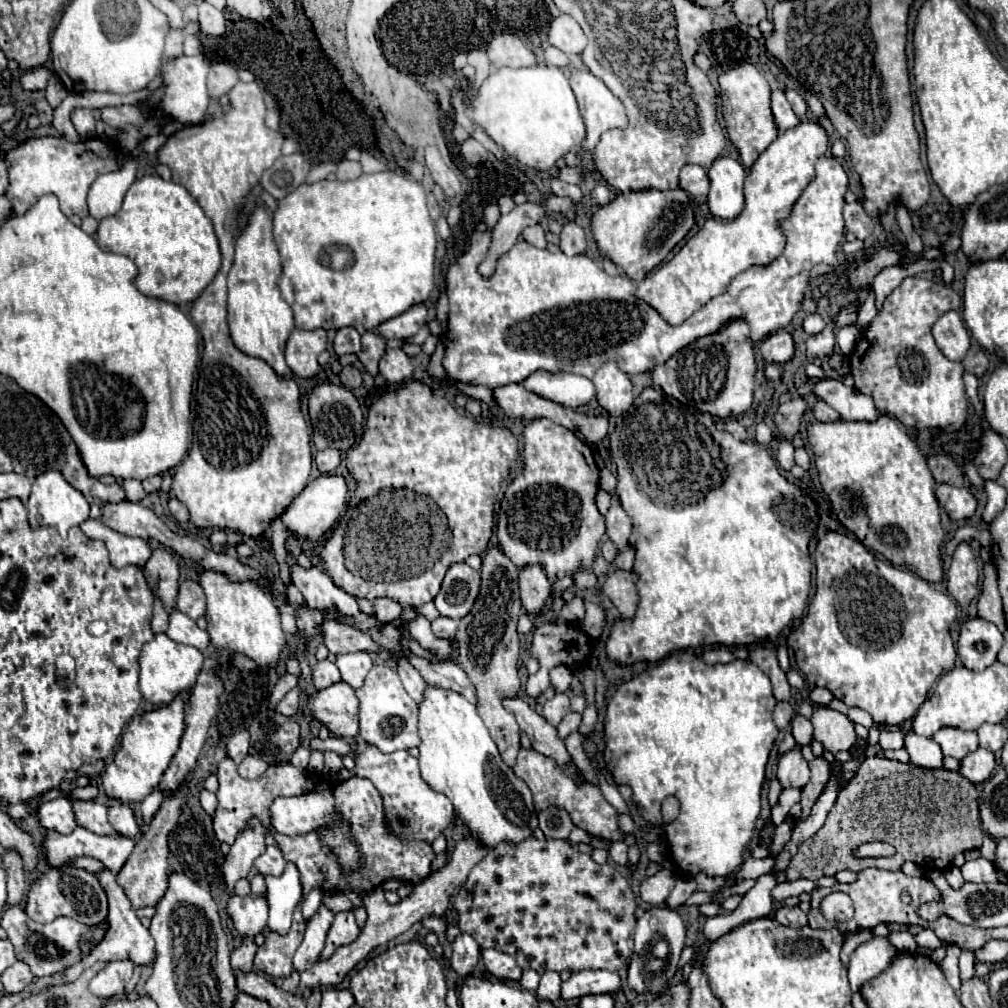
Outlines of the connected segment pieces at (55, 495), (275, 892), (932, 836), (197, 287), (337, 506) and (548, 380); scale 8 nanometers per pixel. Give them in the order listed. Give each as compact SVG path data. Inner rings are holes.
M49 470L33 480L33 490L27 502L29 522L33 528L37 526L53 526L59 528L59 534L65 538L69 528L79 526L83 520L89 518L89 502L83 498L79 490L75 490L59 470Z
M287 864L285 872L279 878L265 876L267 882L267 902L269 902L269 930L277 934L287 934L291 928L293 912L301 900L303 888L299 880L297 866Z
M867 756L859 768L859 772L849 780L849 784L841 790L835 806L831 808L823 828L809 838L805 844L801 844L797 856L791 860L787 868L787 882L799 880L799 878L809 878L814 882L822 876L833 876L841 870L865 870L867 866L875 866L879 870L889 870L895 872L901 868L903 862L911 860L917 866L927 866L927 868L939 868L945 870L951 866L953 856L957 852L967 852L973 848L981 848L983 840L983 830L979 822L979 792L973 782L963 778L959 772L951 770L925 770L915 764L903 764L903 762L893 762L881 756ZM891 804L905 804L903 814L901 814L901 828L897 830L897 820L895 820L895 840L893 846L897 848L897 856L887 858L887 860L859 860L851 856L851 850L861 844L861 842L889 842L891 844Z
M143 176L131 184L131 188L125 194L123 208L117 214L107 216L99 222L97 242L101 248L115 254L123 254L135 262L137 266L135 286L139 286L143 294L151 298L163 298L165 302L177 306L195 302L199 294L205 290L205 286L215 278L221 266L221 252L211 220L205 216L201 206L191 198L191 194L181 184L165 182L159 176Z
M319 476L317 480L313 480L305 486L303 494L299 494L299 498L295 498L295 502L291 502L291 506L287 506L287 510L279 518L293 536L297 536L301 540L319 540L335 524L339 514L345 510L345 504L347 504L345 478Z
M537 370L535 374L523 380L523 386L529 392L535 392L537 396L571 408L579 408L595 396L595 384L589 378L567 372L553 374L547 370Z

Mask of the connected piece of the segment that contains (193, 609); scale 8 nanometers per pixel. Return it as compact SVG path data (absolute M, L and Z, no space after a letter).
M187 580L179 586L177 610L187 614L191 620L197 620L205 614L205 594L195 580Z

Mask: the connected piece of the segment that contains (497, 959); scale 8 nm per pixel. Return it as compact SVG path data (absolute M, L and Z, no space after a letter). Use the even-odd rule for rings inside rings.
M495 948L483 950L481 958L485 962L485 968L499 980L519 980L521 978L521 968L517 966L515 958L511 958L509 954L503 954Z

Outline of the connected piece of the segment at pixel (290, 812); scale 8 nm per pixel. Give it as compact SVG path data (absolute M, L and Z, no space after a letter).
M317 780L317 788L295 798L277 798L271 806L271 822L279 834L295 836L321 828L333 816L331 784Z

